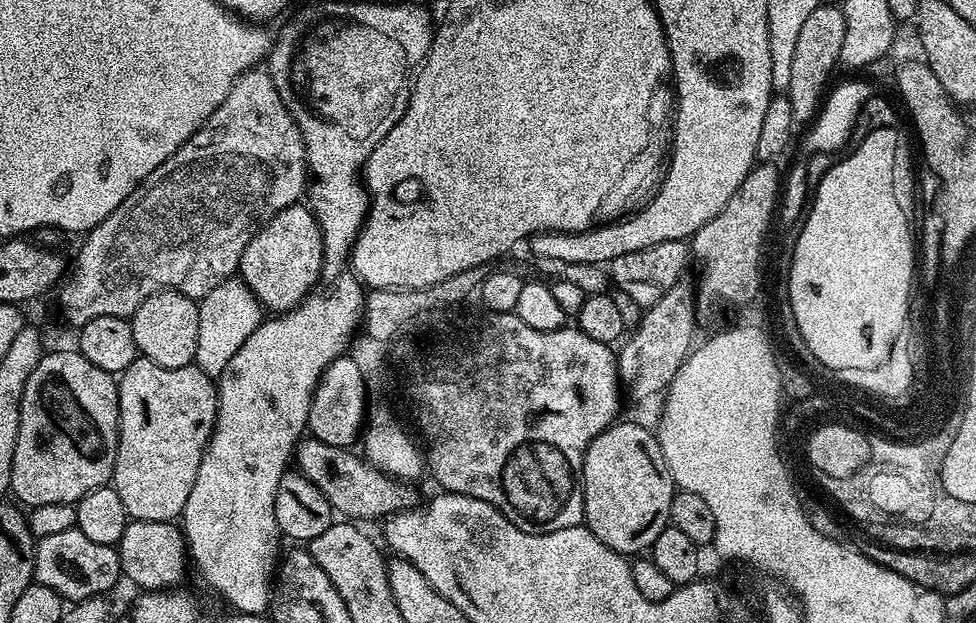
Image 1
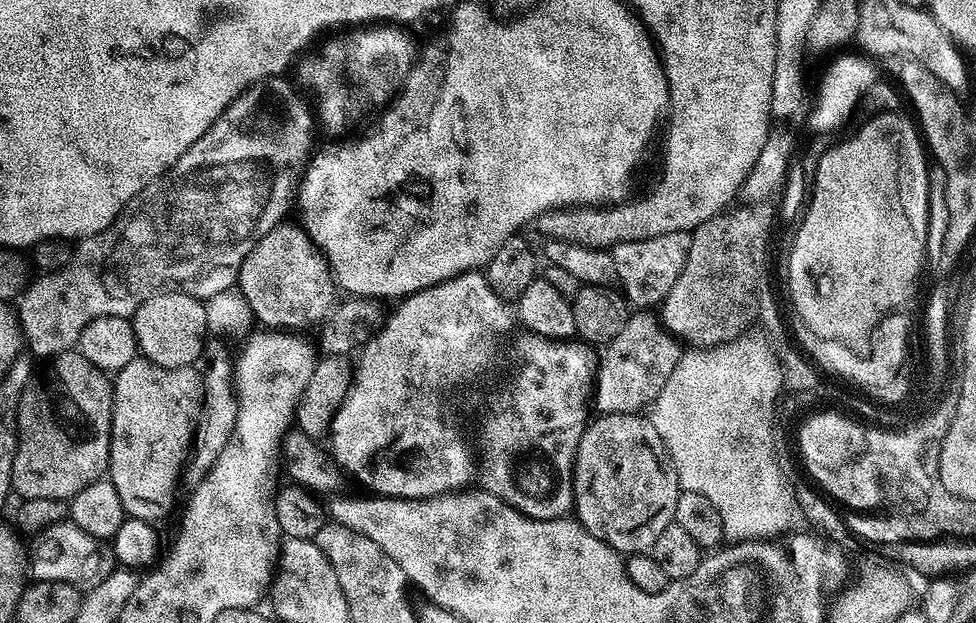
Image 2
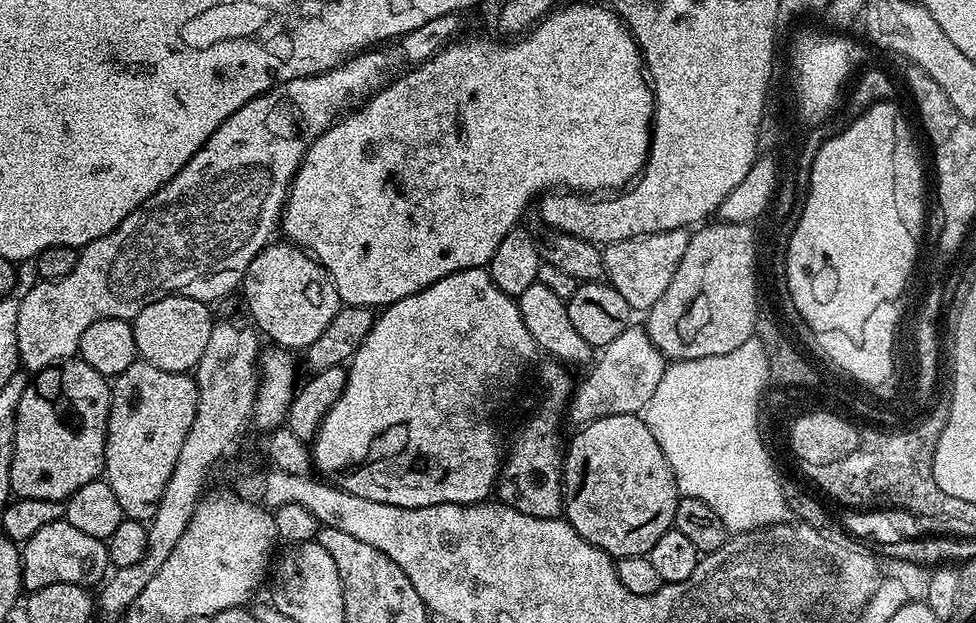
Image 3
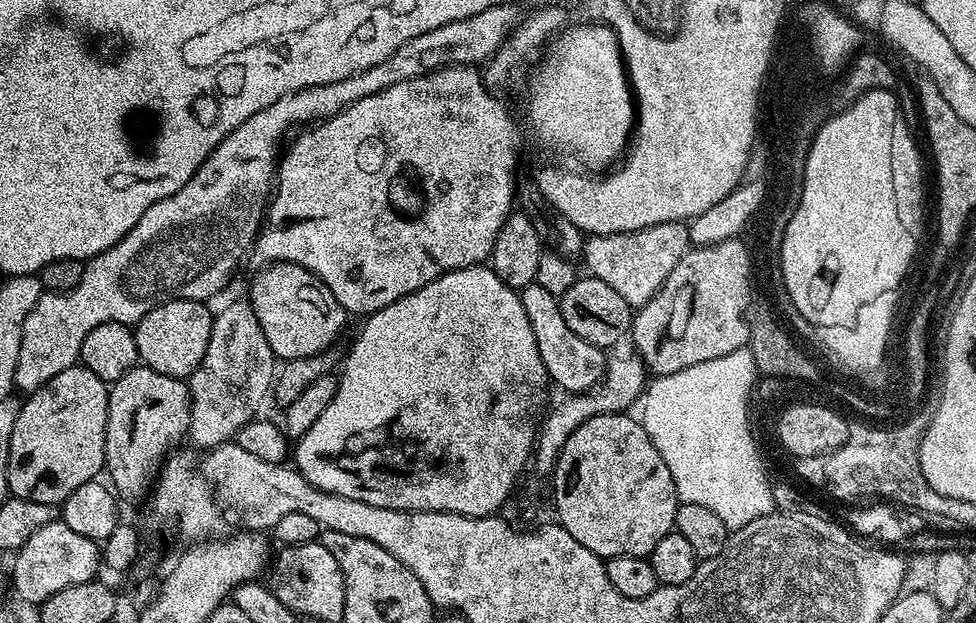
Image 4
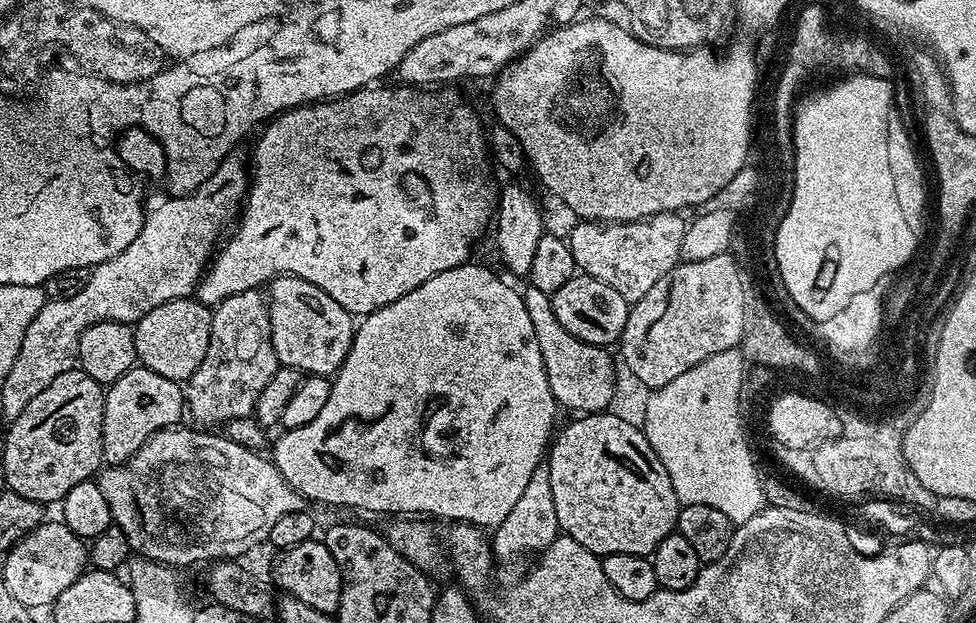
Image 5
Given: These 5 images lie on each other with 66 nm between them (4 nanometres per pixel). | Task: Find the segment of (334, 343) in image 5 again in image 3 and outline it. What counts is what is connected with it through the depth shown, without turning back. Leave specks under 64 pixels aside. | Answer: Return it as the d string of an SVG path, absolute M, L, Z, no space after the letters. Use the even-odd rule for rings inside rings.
M269 242L244 271L244 304L252 315L251 323L278 348L307 350L342 307L342 301L328 272L311 251L299 244Z

